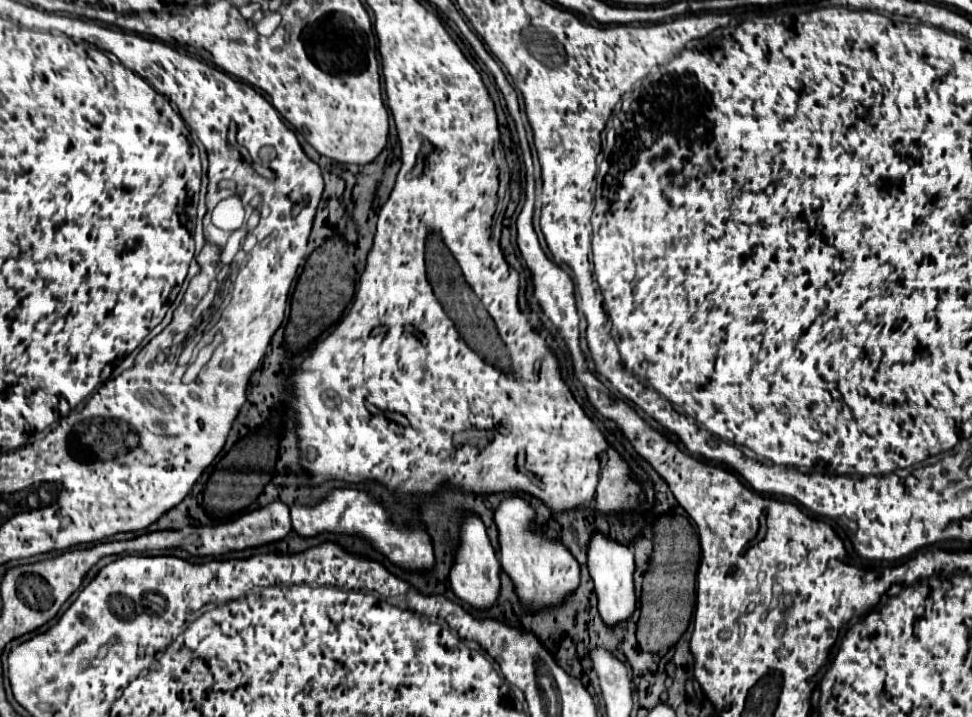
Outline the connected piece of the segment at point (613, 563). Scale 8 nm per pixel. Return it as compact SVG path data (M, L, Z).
M594 530L588 542L588 570L596 584L596 596L598 596L598 610L606 624L616 626L618 622L624 622L630 618L636 606L634 598L634 556L632 550L626 544L620 544L618 540L612 540L610 536Z

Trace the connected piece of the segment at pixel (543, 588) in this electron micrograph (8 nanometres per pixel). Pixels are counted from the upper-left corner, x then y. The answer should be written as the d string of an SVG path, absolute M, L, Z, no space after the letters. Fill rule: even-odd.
M520 494L506 496L494 512L494 524L500 540L500 564L512 578L520 600L530 610L540 610L558 604L564 596L572 594L580 584L580 564L572 552L558 538L548 538L538 530L536 510L528 498Z

